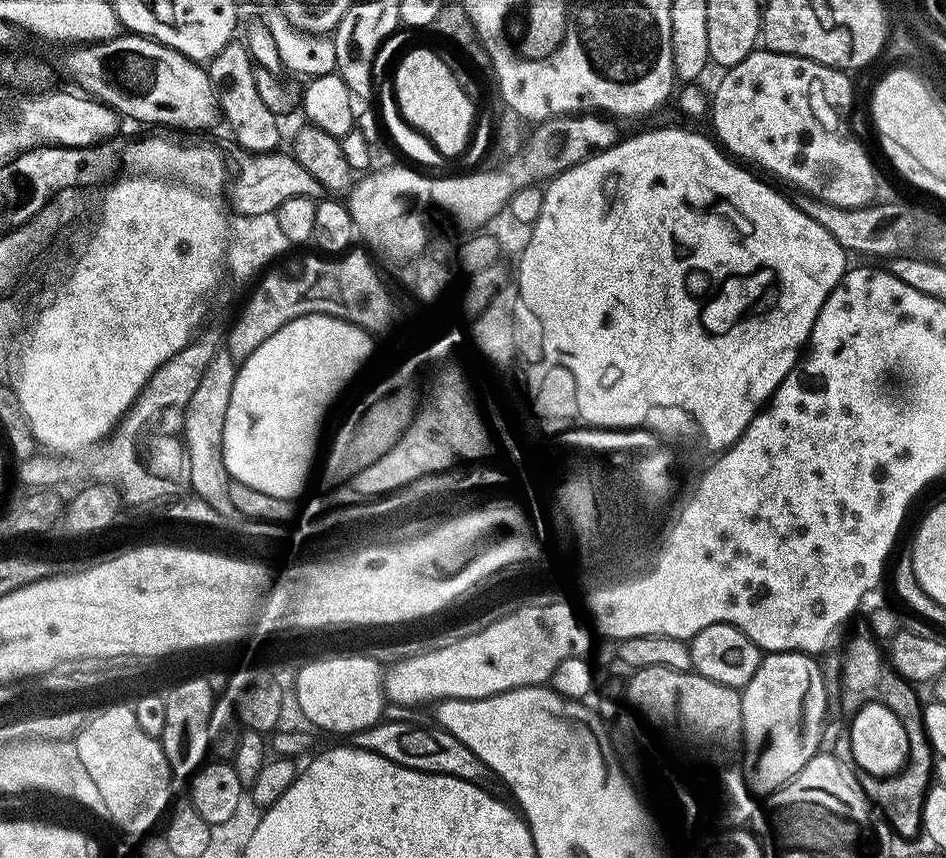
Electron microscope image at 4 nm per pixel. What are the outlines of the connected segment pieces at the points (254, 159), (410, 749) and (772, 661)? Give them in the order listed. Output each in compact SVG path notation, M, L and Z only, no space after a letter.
M232 146L228 156L232 160L239 160L236 170L232 174L228 190L229 209L240 216L273 214L282 203L290 198L309 196L320 198L325 195L324 187L318 183L289 153L248 153L238 146Z
M384 718L379 724L371 724L369 728L351 733L350 744L351 747L373 752L398 766L406 766L410 770L462 778L475 784L483 784L489 790L495 789L498 784L494 770L485 766L482 758L474 754L474 750L470 750L443 727L419 728L418 725L411 724L408 720L388 721L388 718Z
M769 652L761 659L754 678L740 692L742 706L742 767L748 787L764 798L771 797L783 784L789 784L820 751L820 735L828 711L824 680L816 680L820 660L807 652Z

